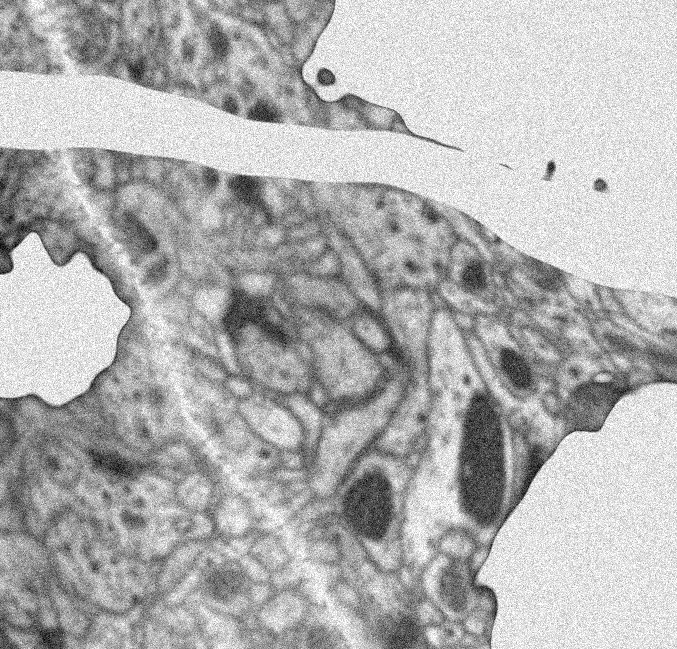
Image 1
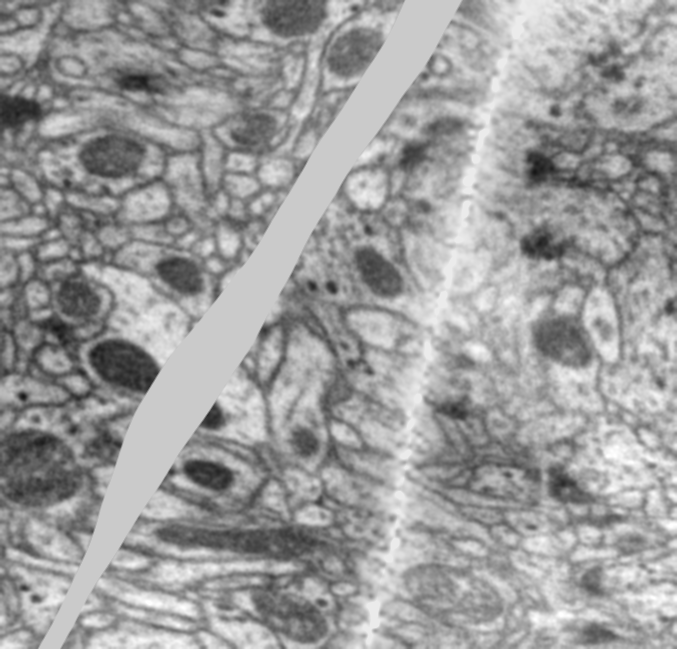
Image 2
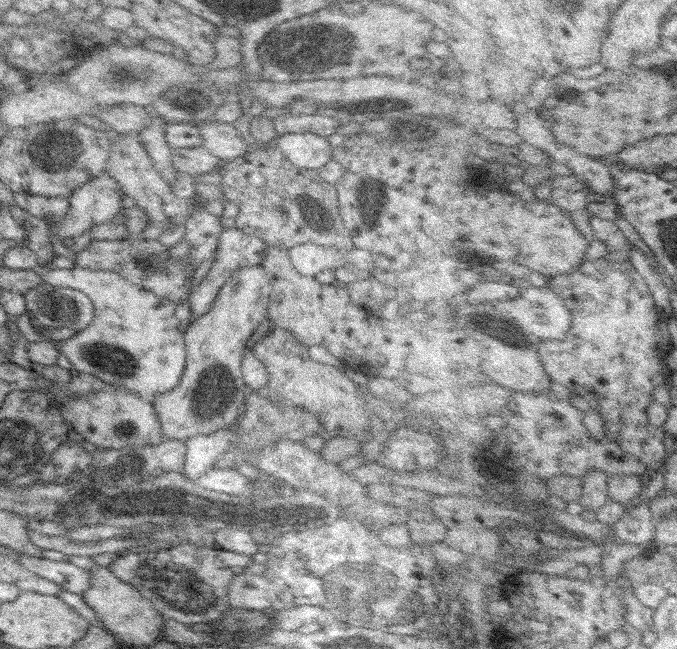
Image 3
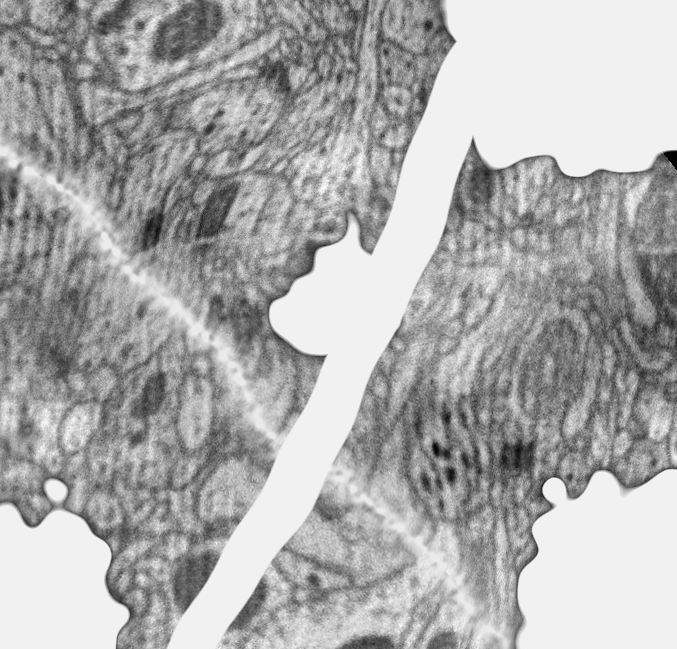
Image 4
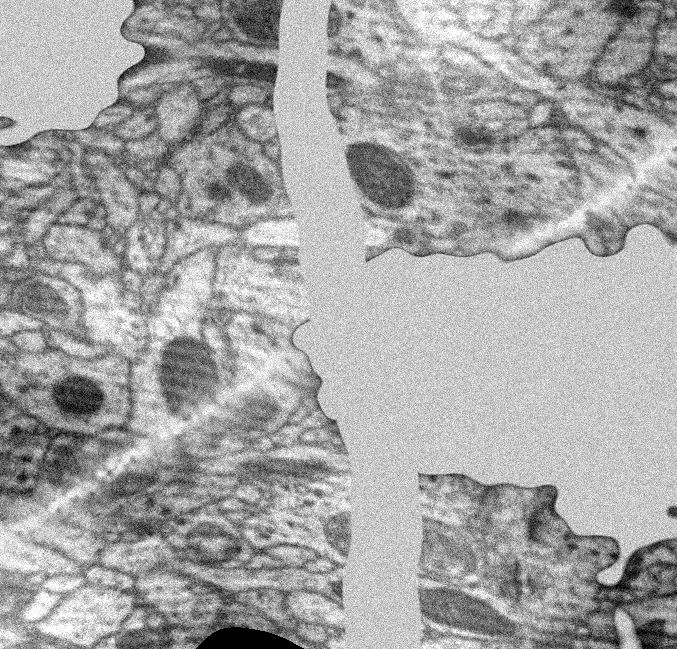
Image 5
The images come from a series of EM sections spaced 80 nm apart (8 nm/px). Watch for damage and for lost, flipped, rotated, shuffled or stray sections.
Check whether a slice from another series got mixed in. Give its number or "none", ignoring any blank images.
none

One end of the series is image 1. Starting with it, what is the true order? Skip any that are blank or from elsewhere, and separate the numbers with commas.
1, 4, 2, 3, 5

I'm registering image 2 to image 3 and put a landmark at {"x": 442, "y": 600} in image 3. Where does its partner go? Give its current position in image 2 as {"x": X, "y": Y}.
{"x": 517, "y": 597}

